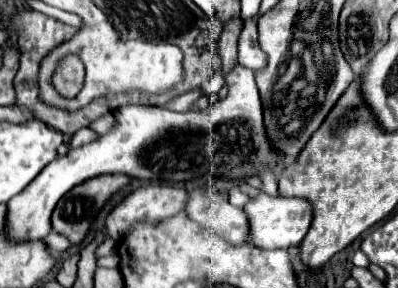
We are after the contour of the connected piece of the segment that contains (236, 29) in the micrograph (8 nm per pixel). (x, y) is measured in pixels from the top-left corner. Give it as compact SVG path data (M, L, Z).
M233 20L223 26L221 38L219 38L219 56L223 60L221 74L229 72L233 64L237 64L237 38L239 38L241 26L243 26L243 20Z

